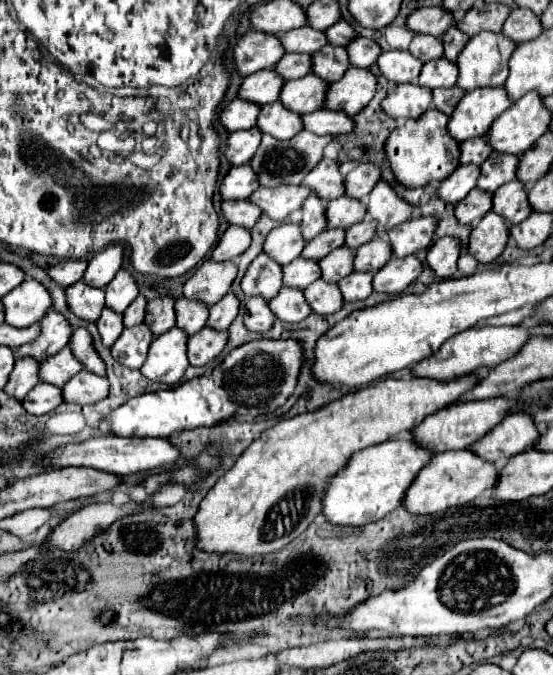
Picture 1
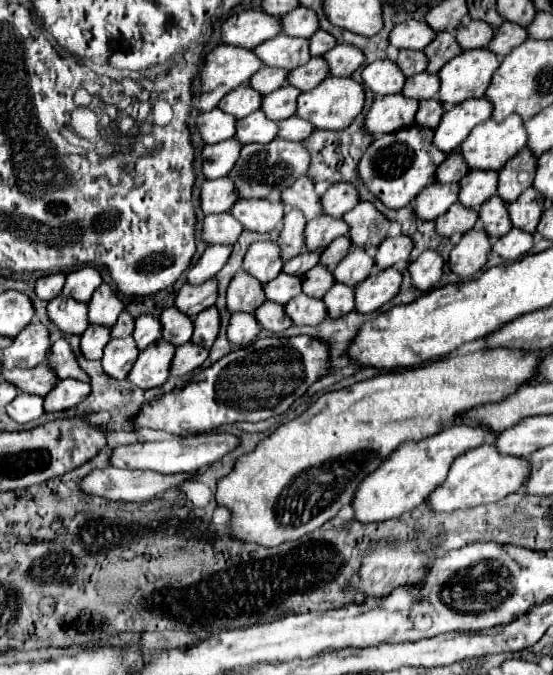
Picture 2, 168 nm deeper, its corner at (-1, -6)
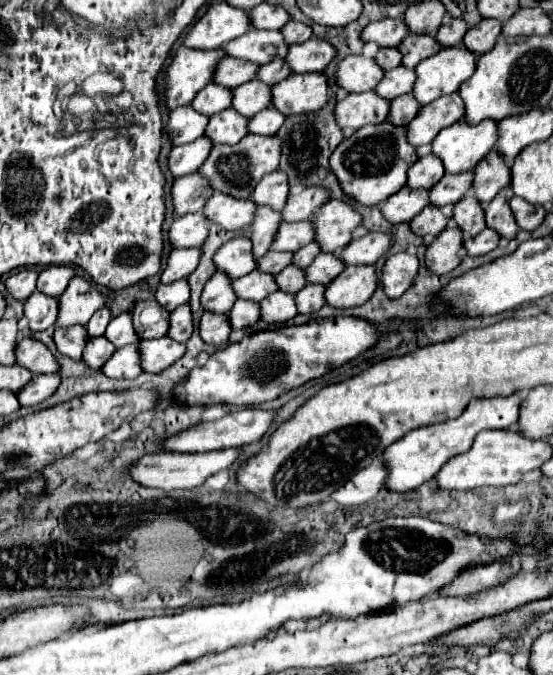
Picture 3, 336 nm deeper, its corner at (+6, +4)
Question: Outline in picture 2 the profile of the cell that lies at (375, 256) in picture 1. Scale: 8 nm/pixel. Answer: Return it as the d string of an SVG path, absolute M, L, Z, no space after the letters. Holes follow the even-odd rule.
M348 250L348 254L332 270L332 276L334 276L334 282L354 288L370 274L372 266L374 266L372 258L364 250Z

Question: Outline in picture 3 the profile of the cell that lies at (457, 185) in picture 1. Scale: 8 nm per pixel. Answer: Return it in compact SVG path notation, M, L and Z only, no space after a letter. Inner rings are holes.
M405 186L381 204L381 212L389 222L399 224L413 220L413 216L417 216L425 206L429 206L429 190L425 188L413 190Z

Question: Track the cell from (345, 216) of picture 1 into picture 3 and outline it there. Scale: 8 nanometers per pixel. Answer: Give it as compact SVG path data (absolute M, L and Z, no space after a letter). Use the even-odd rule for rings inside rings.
M311 220L293 222L293 224L281 224L271 250L297 252L299 248L303 248L311 240L313 240L313 222Z

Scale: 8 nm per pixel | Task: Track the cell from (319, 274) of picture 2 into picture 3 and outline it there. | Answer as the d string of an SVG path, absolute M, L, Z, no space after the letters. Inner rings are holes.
M295 264L287 266L285 270L281 270L281 272L275 276L275 280L277 280L277 284L279 284L281 290L287 290L287 292L293 292L293 294L297 294L297 292L307 284L307 280L305 280L305 270L303 270L303 268L297 268Z

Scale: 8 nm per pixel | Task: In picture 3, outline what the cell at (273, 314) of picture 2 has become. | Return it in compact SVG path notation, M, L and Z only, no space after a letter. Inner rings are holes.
M237 300L229 312L231 326L237 328L251 328L261 320L261 306L253 300Z

